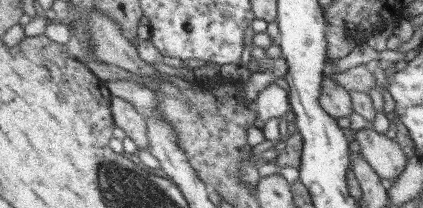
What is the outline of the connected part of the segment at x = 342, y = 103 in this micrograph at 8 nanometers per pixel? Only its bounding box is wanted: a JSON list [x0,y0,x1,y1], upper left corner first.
[320,75,352,118]

